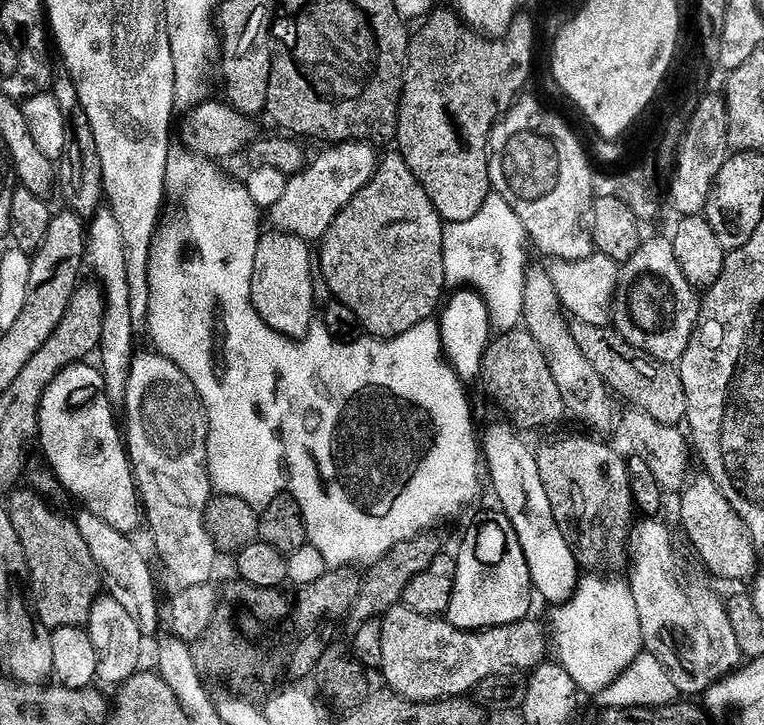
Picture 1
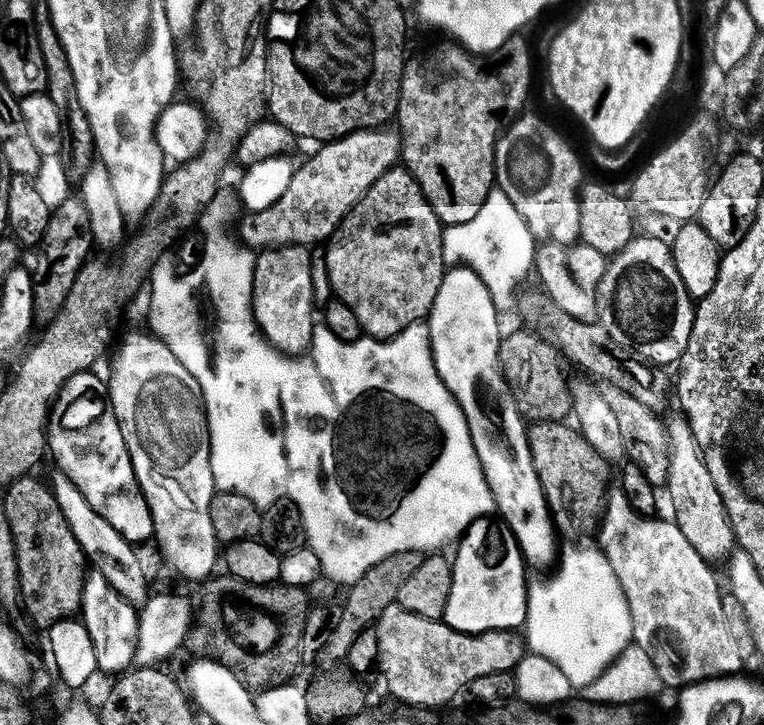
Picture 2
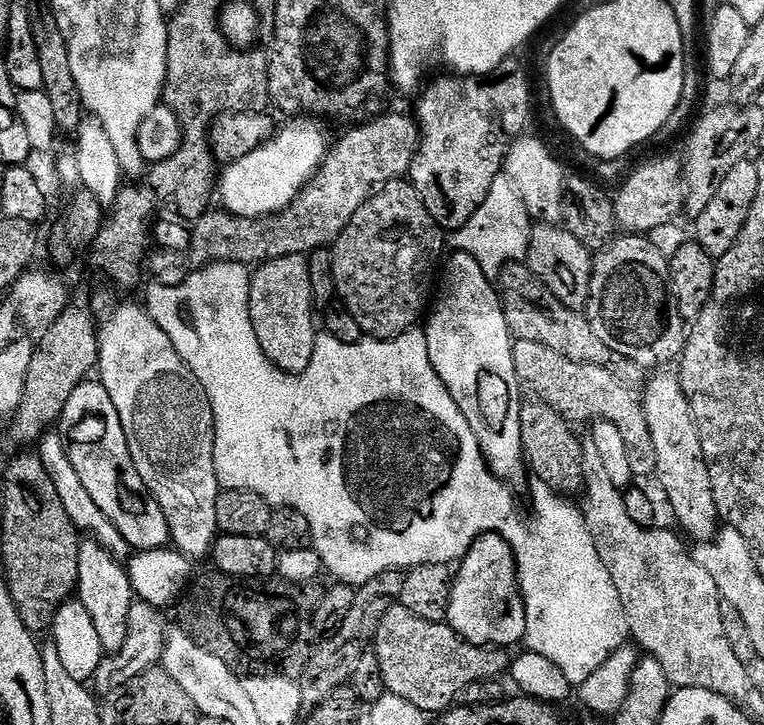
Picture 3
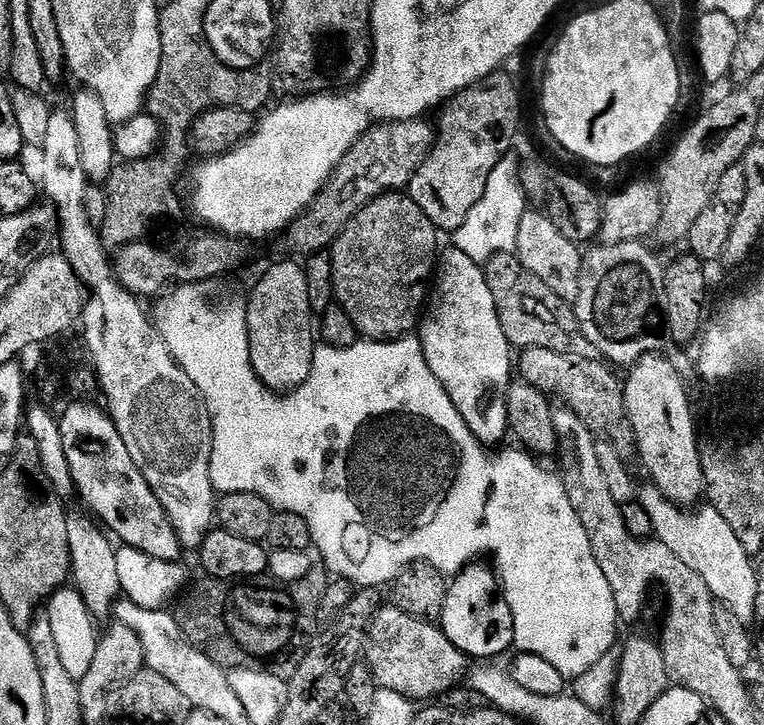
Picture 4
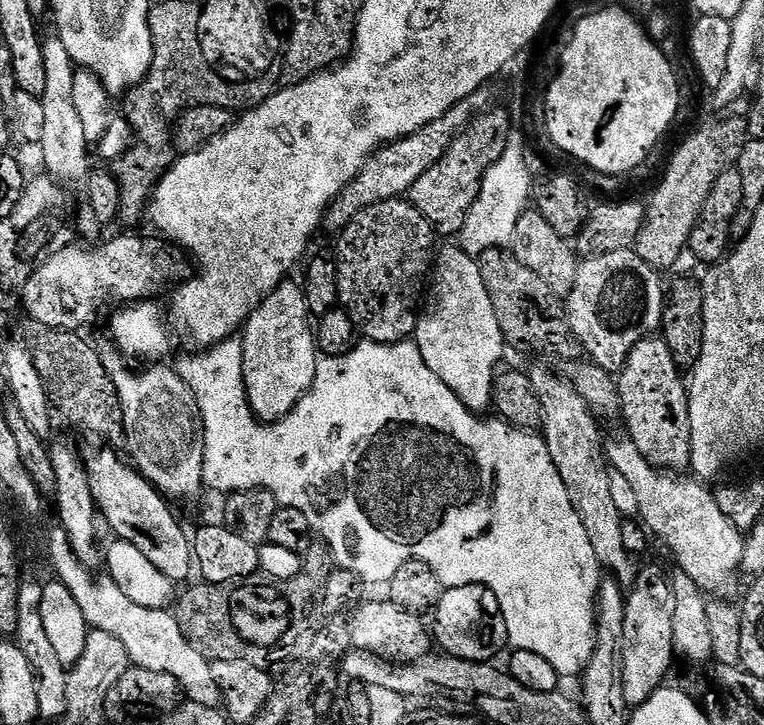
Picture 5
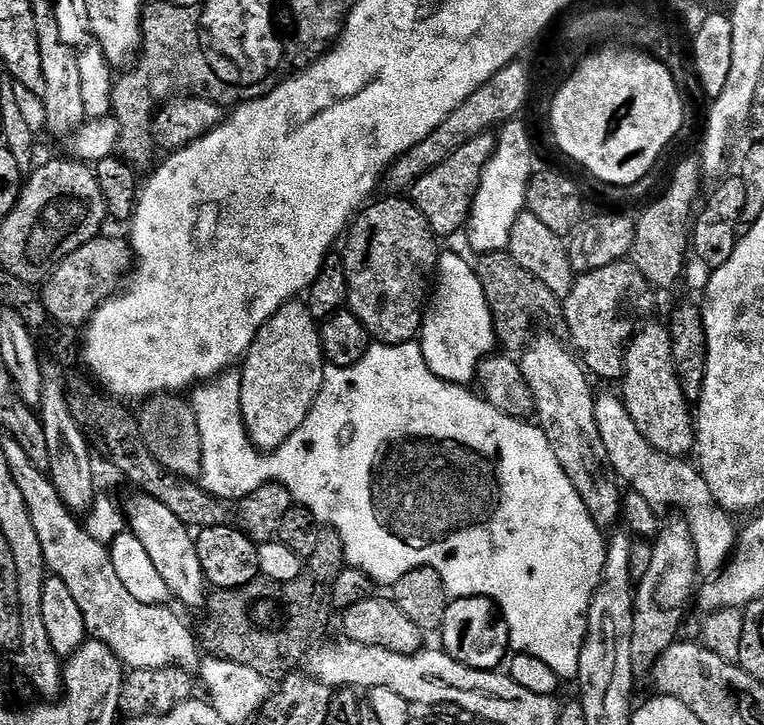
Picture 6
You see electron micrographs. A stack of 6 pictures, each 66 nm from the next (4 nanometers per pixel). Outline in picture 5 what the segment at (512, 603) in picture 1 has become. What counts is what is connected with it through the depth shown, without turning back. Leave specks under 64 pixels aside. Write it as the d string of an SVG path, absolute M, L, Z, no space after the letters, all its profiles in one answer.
M483 584L449 588L434 617L434 640L447 655L458 660L492 662L508 644L508 623L500 615L500 603Z

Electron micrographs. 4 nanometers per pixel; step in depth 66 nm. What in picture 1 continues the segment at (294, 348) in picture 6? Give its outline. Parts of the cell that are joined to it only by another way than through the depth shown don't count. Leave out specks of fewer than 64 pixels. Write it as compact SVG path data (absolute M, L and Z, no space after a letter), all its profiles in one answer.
M271 234L261 239L258 246L258 254L254 262L254 278L252 279L252 301L268 328L273 328L280 336L300 342L311 332L314 317L317 315L318 305L316 302L316 280L312 276L314 272L314 252L310 249L309 241L299 240L296 236L286 236L283 234Z

